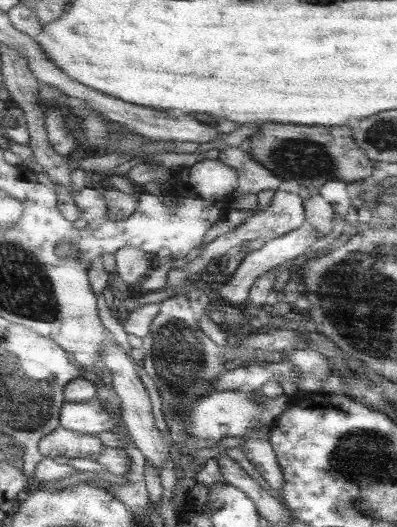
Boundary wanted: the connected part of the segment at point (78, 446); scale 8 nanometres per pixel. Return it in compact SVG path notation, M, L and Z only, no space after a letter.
M60 427L47 435L39 444L44 458L65 456L67 458L91 458L97 460L105 450L101 438L91 434L81 434Z

